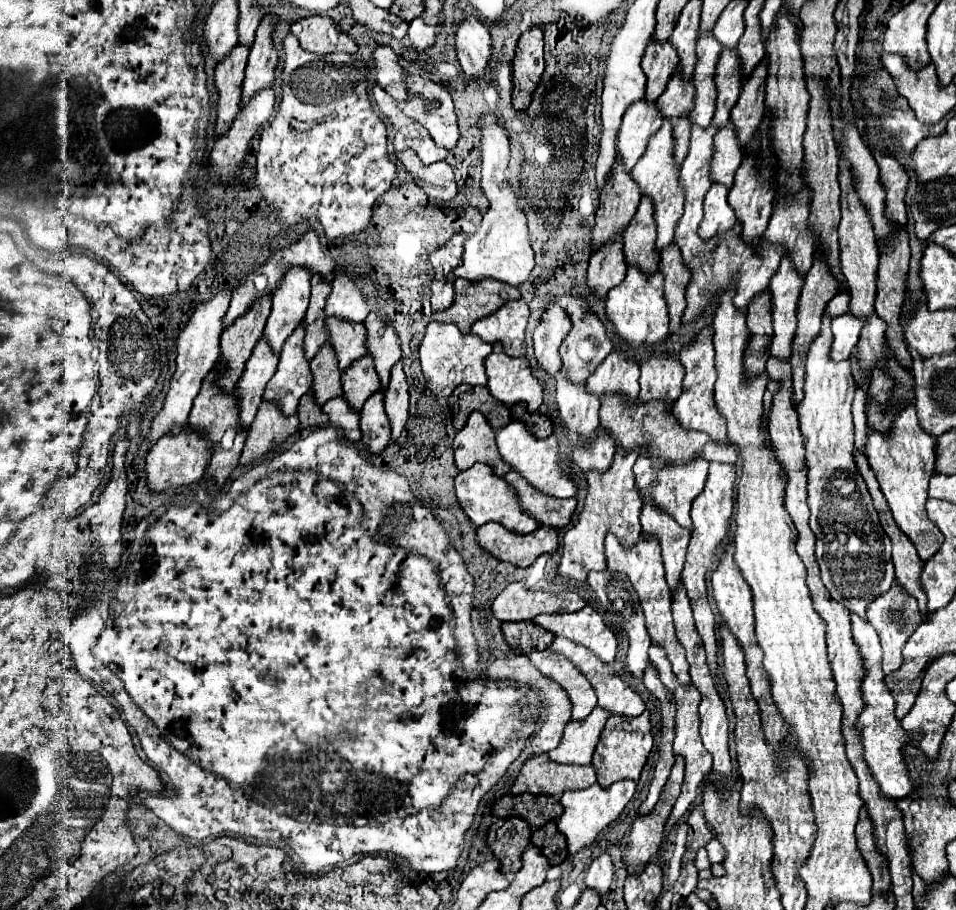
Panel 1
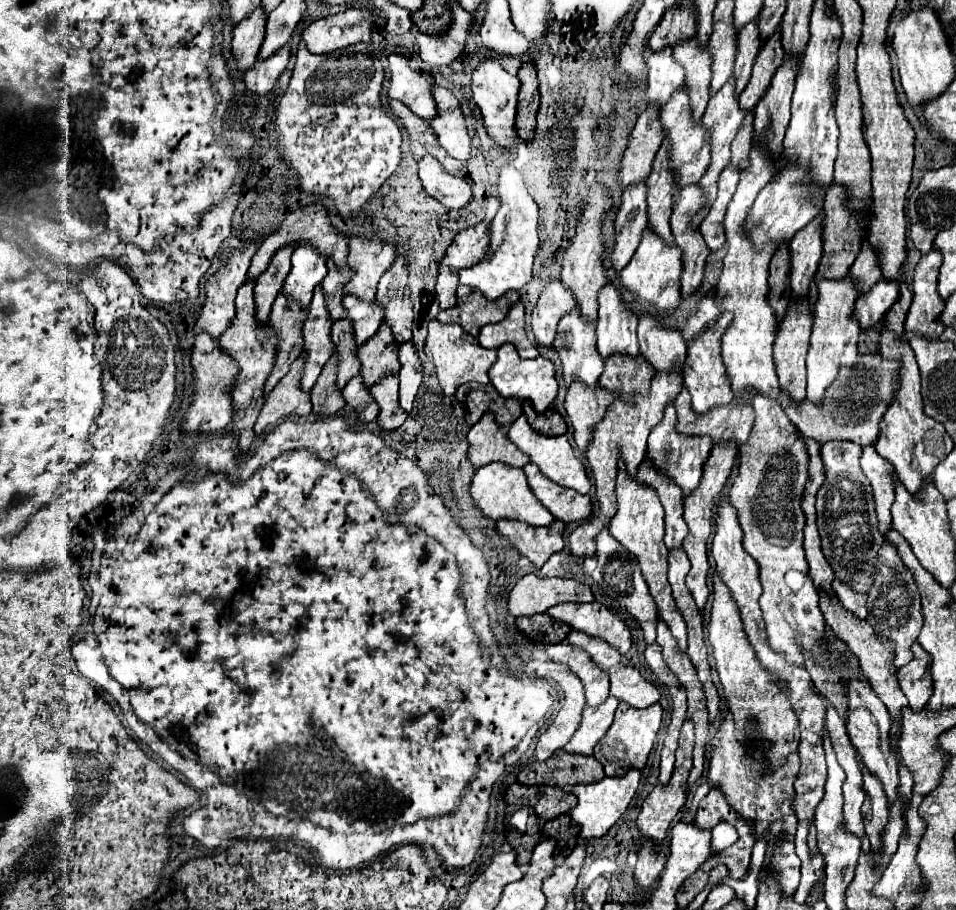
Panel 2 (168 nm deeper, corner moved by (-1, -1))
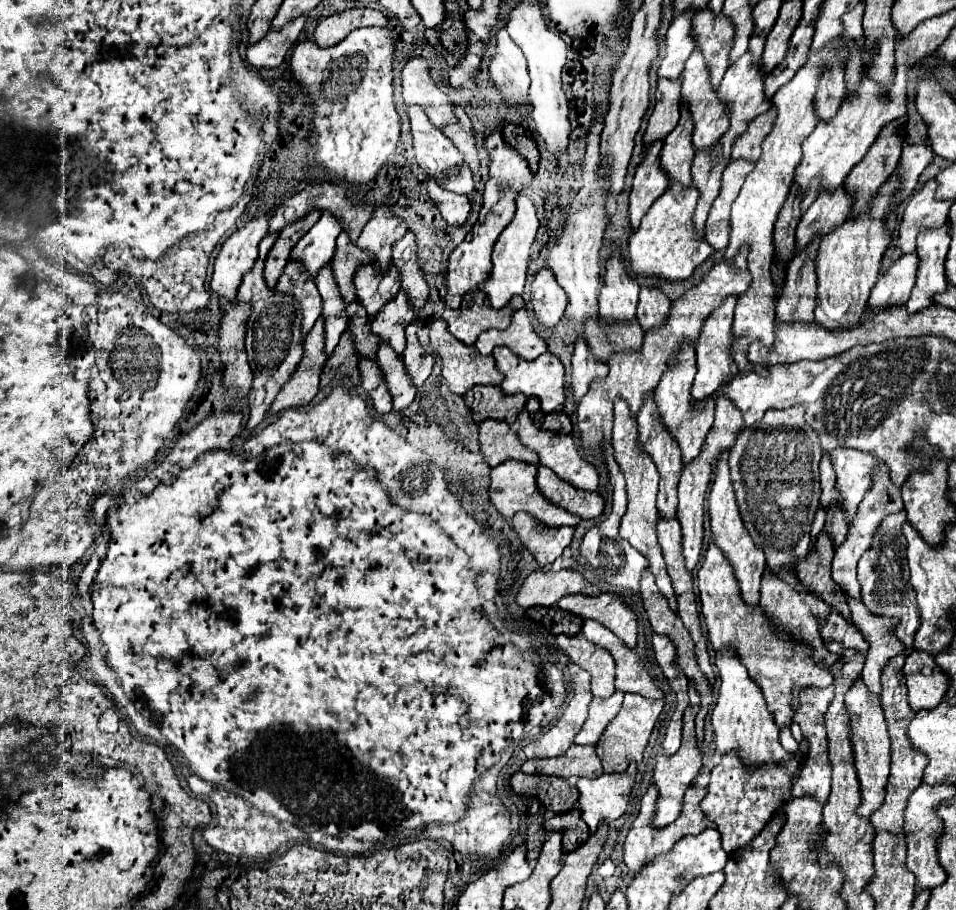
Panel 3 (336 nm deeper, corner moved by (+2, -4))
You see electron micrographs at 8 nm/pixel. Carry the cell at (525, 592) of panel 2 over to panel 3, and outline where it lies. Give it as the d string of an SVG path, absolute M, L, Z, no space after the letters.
M562 569L558 573L552 571L534 571L530 573L518 595L516 595L516 603L522 609L528 607L552 607L560 601L560 597L564 595L592 595L592 585L576 571L570 569Z

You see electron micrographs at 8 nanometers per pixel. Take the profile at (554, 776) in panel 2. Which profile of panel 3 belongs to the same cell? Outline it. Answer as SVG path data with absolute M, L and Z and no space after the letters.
M572 745L564 755L552 759L532 759L520 767L528 775L556 775L556 777L600 777L600 759L592 745Z

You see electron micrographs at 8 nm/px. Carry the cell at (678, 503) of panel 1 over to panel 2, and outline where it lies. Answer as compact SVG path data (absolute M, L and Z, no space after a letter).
M669 402L663 412L663 420L649 434L649 456L663 474L671 476L679 484L683 496L687 496L687 492L691 492L691 488L697 488L701 480L703 464L713 448L713 442L709 436L683 436L675 430L675 426L677 426L677 412L673 402Z

